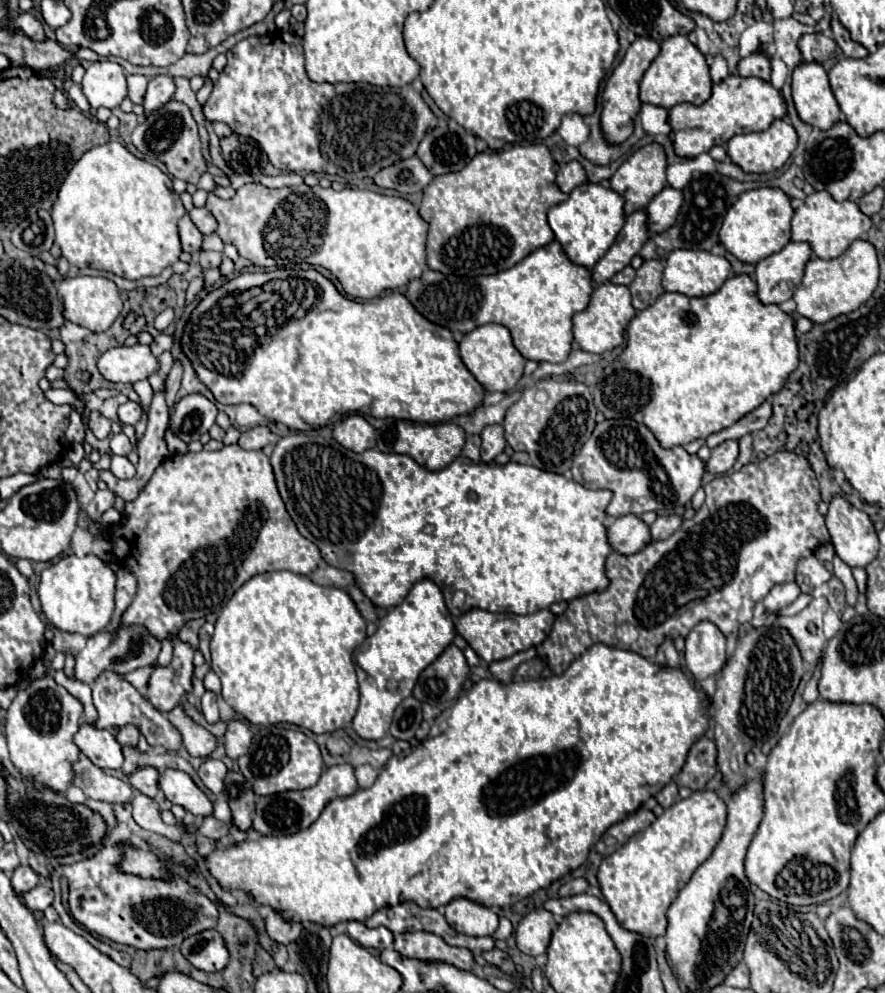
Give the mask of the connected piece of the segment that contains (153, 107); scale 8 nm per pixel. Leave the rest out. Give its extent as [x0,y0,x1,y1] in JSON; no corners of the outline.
[144,75,174,115]

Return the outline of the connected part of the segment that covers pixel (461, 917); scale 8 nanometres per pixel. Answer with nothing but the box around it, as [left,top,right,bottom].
[446,897,498,937]

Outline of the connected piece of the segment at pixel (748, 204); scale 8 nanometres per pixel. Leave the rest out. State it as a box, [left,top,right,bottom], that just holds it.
[718,187,794,263]

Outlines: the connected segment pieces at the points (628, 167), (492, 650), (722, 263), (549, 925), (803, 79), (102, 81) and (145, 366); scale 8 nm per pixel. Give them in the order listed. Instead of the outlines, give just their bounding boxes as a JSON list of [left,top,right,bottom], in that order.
[[610,143,666,213],[456,609,554,663],[662,249,730,297],[514,909,556,957],[792,63,840,131],[82,61,126,109],[98,345,158,383]]

